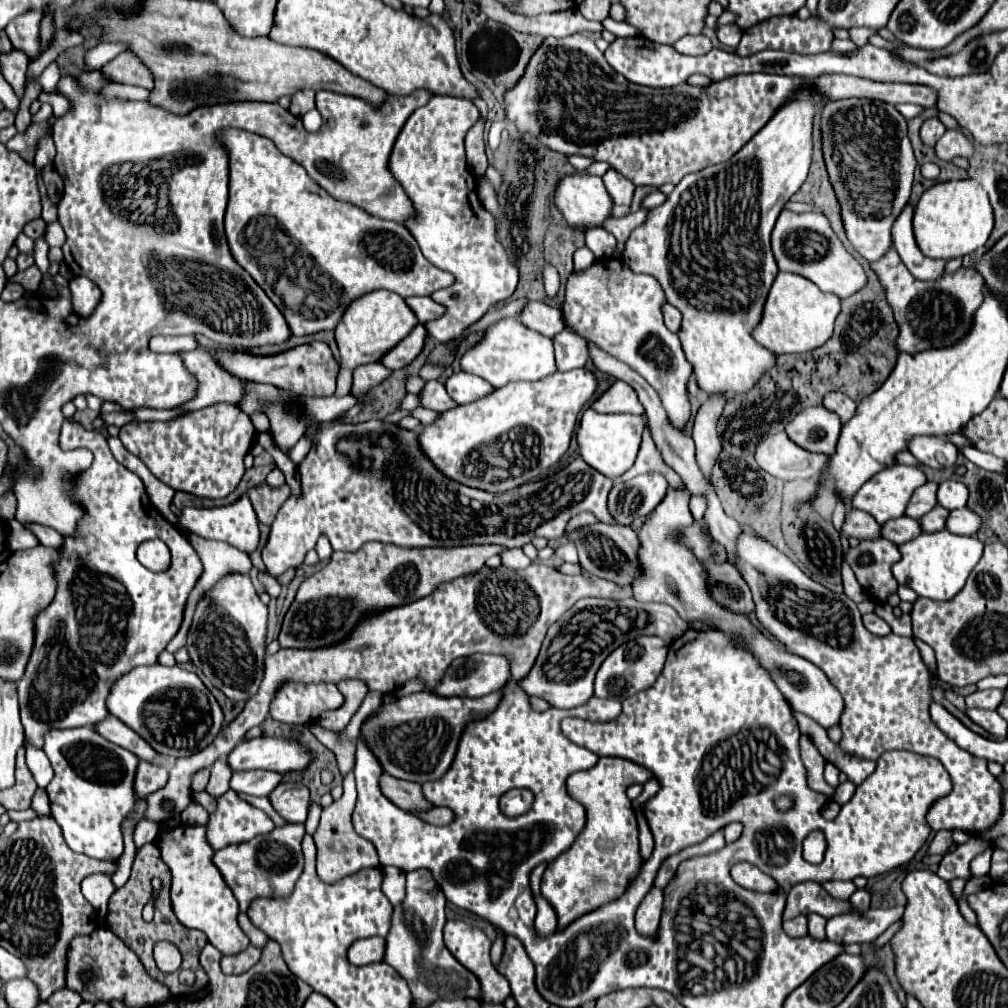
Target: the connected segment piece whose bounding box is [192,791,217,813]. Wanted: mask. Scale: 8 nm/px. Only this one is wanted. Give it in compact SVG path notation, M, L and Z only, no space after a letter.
M206 791L200 793L192 793L192 798L196 800L209 812L212 813L216 810L217 801Z

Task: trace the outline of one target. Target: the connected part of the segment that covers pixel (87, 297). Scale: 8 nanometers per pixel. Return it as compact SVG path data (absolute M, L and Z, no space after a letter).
M74 277L70 281L70 291L72 291L72 305L74 311L80 317L90 317L92 311L98 307L102 301L102 291L98 289L96 283L92 283L86 277Z

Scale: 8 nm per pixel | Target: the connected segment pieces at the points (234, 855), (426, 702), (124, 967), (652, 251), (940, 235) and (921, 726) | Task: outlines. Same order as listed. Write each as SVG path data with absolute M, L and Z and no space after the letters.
M284 825L276 827L266 835L258 835L250 841L228 845L214 853L216 865L224 873L234 897L240 903L240 911L246 913L252 899L256 897L288 897L294 891L294 885L304 871L304 853L302 853L304 825Z
M418 691L398 697L394 705L374 711L362 733L368 741L368 747L376 753L376 757L380 757L380 763L388 775L422 785L428 781L438 781L450 769L464 725L472 719L492 713L498 701L500 691L476 699L440 697L430 691Z
M96 929L90 935L72 939L68 951L68 969L66 969L66 987L78 991L84 1001L120 1001L126 1007L154 1007L166 1003L172 993L160 981L154 981L136 953L120 941L110 929Z
M800 85L732 159L686 175L668 195L668 201L652 209L648 221L634 229L626 241L628 267L636 273L654 275L664 287L668 303L682 311L678 337L684 355L694 369L698 387L706 395L746 395L758 385L766 371L776 367L776 355L752 337L762 319L772 281L778 275L770 247L770 233L784 203L800 189L808 175L812 163L814 117L826 103L828 97L818 93L814 85Z
M974 179L936 183L914 209L914 237L926 257L950 261L984 247L994 229L994 211L984 187Z
M748 533L740 535L740 545L738 545L740 557L738 557L738 569L742 577L748 581L754 601L756 601L756 615L760 623L770 631L772 637L776 637L784 649L812 661L818 665L830 683L842 693L844 699L844 711L840 715L840 729L842 729L842 739L840 739L840 749L844 753L860 757L860 759L870 759L876 761L884 751L892 749L906 749L912 753L920 753L922 756L936 757L946 771L950 773L952 779L952 791L944 797L940 797L926 813L926 821L934 831L940 829L962 829L968 833L986 833L998 823L1002 815L1002 799L1004 799L1004 787L1000 781L986 769L986 761L964 751L958 747L950 737L946 737L938 725L930 717L930 703L932 699L932 685L928 677L928 669L922 661L920 649L916 647L912 637L900 637L900 635L886 635L878 637L872 635L860 617L860 611L856 603L844 595L844 593L834 593L826 589L824 585L812 581L796 563L792 563L786 555L782 555L774 545L768 541L762 541L758 537L752 537Z

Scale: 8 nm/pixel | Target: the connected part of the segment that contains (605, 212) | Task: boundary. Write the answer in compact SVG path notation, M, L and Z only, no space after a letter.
M576 173L564 177L556 187L556 205L568 225L598 229L612 217L614 201L600 177Z

